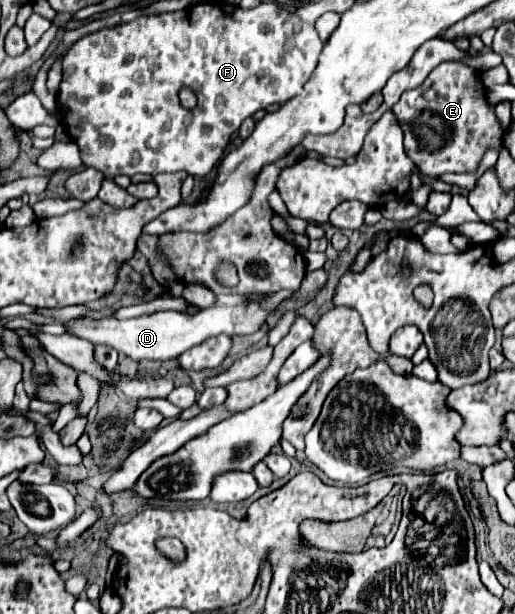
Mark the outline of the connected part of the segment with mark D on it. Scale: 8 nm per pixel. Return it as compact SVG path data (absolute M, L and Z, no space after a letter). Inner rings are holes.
M219 295L215 307L201 309L195 317L187 317L185 313L179 313L179 311L157 311L151 315L141 315L141 317L133 317L125 321L119 321L115 317L109 317L109 319L77 317L77 319L69 319L63 325L69 335L87 339L93 345L115 347L119 353L135 361L143 361L143 359L167 361L203 343L203 339L215 337L219 333L227 333L227 335L255 333L267 321L269 313L263 311L257 303L247 303L247 301L249 297L243 297L243 295Z

